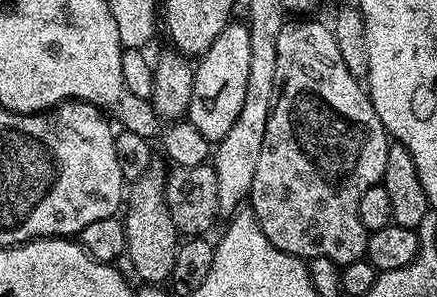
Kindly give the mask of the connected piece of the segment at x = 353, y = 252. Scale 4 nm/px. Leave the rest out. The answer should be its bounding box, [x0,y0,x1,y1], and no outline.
[248,18,391,266]

